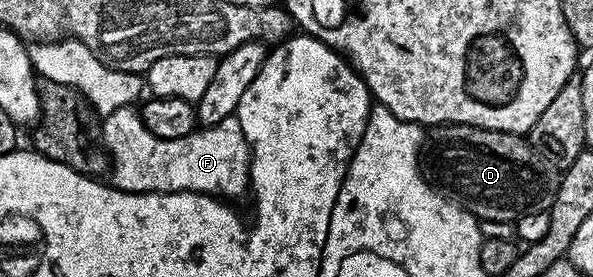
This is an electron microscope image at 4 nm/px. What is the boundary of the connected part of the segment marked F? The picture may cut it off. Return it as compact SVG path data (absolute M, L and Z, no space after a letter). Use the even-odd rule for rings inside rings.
M134 106L109 113L101 123L101 138L109 156L110 186L118 191L195 191L235 201L251 185L251 146L235 115L212 127L176 139L153 137Z

